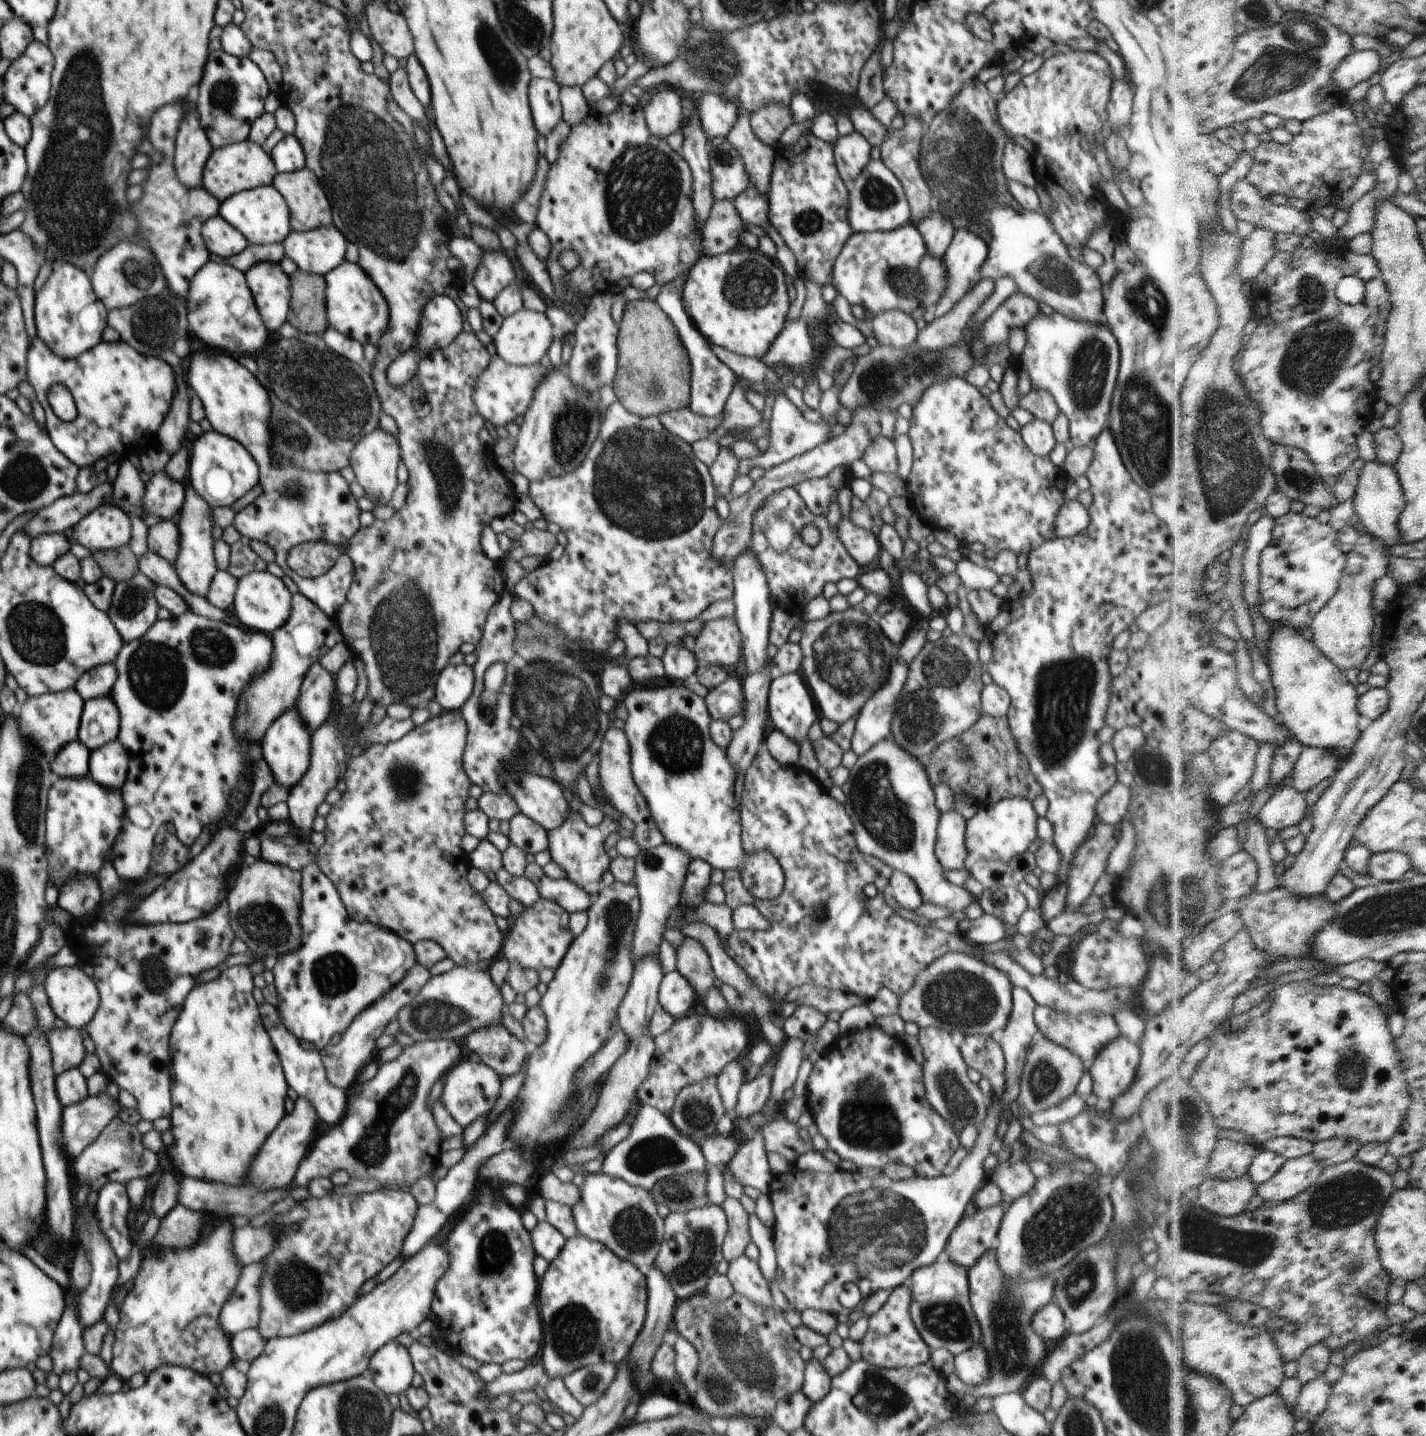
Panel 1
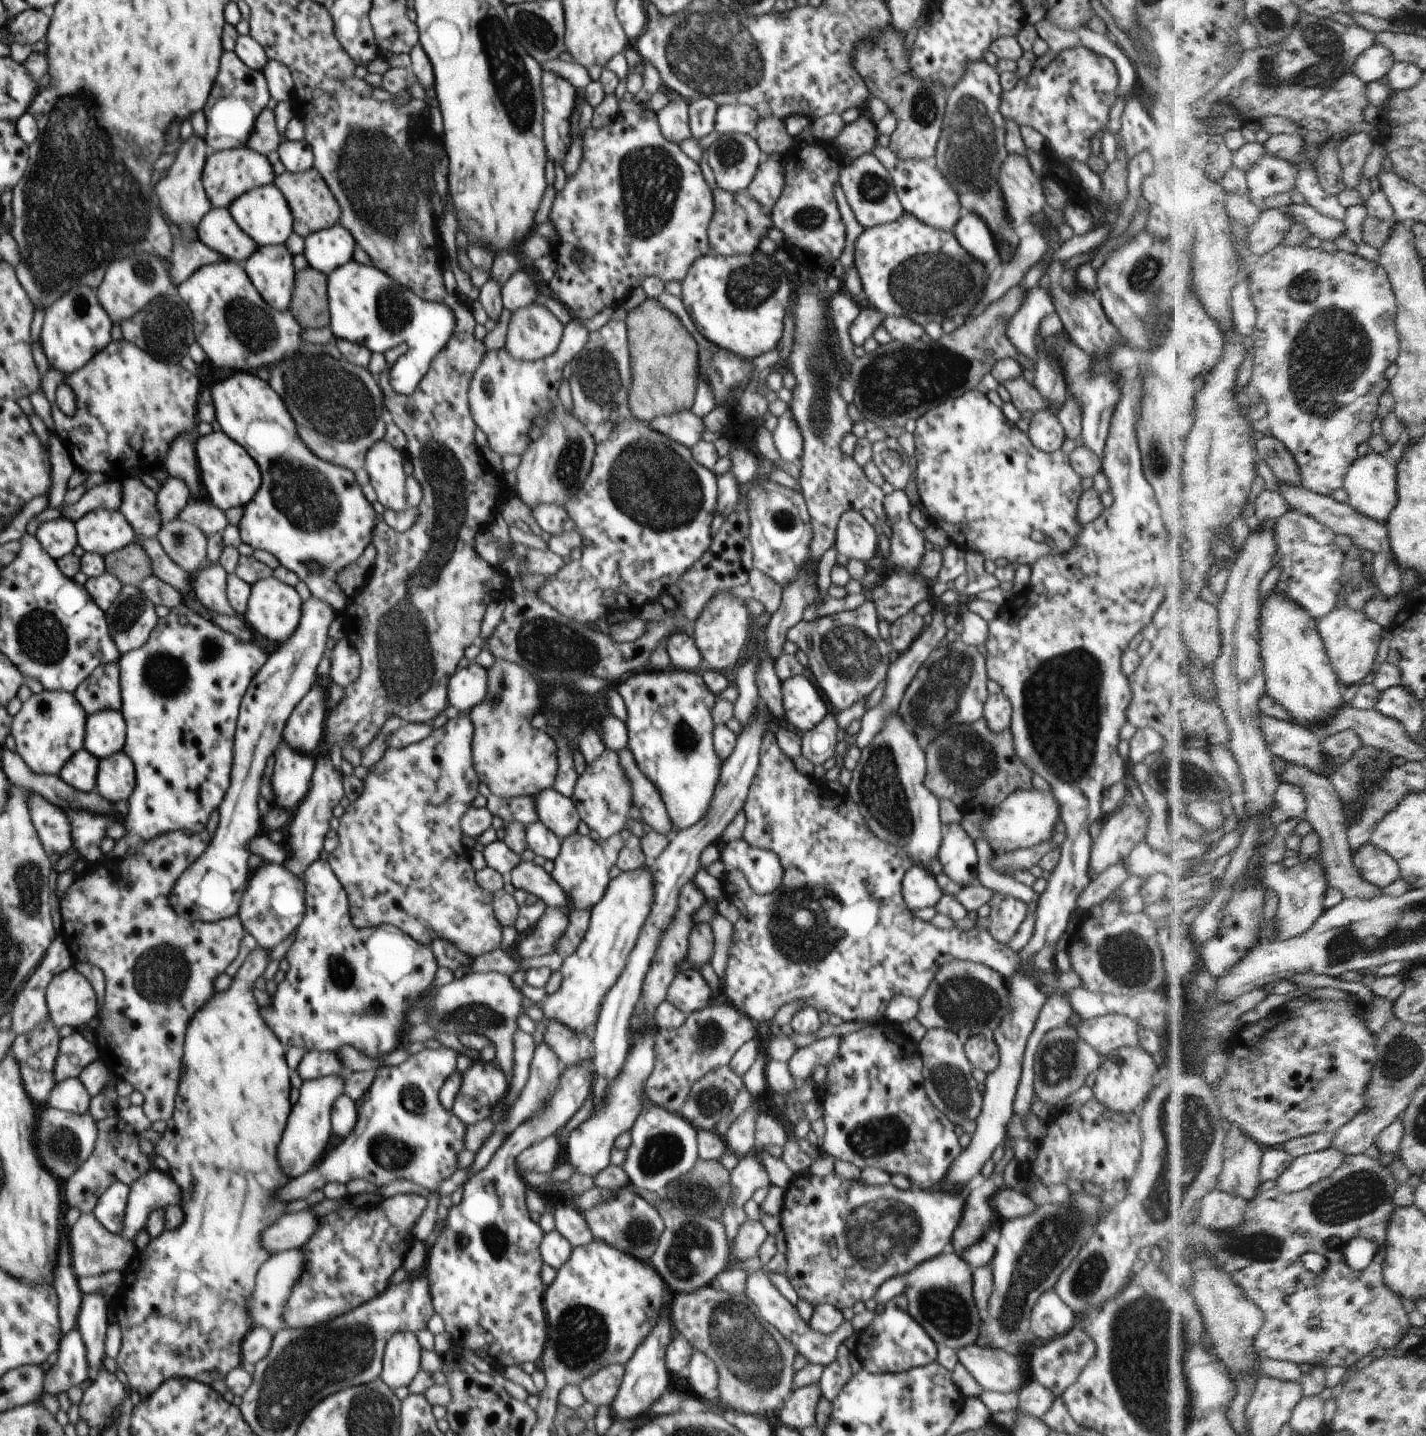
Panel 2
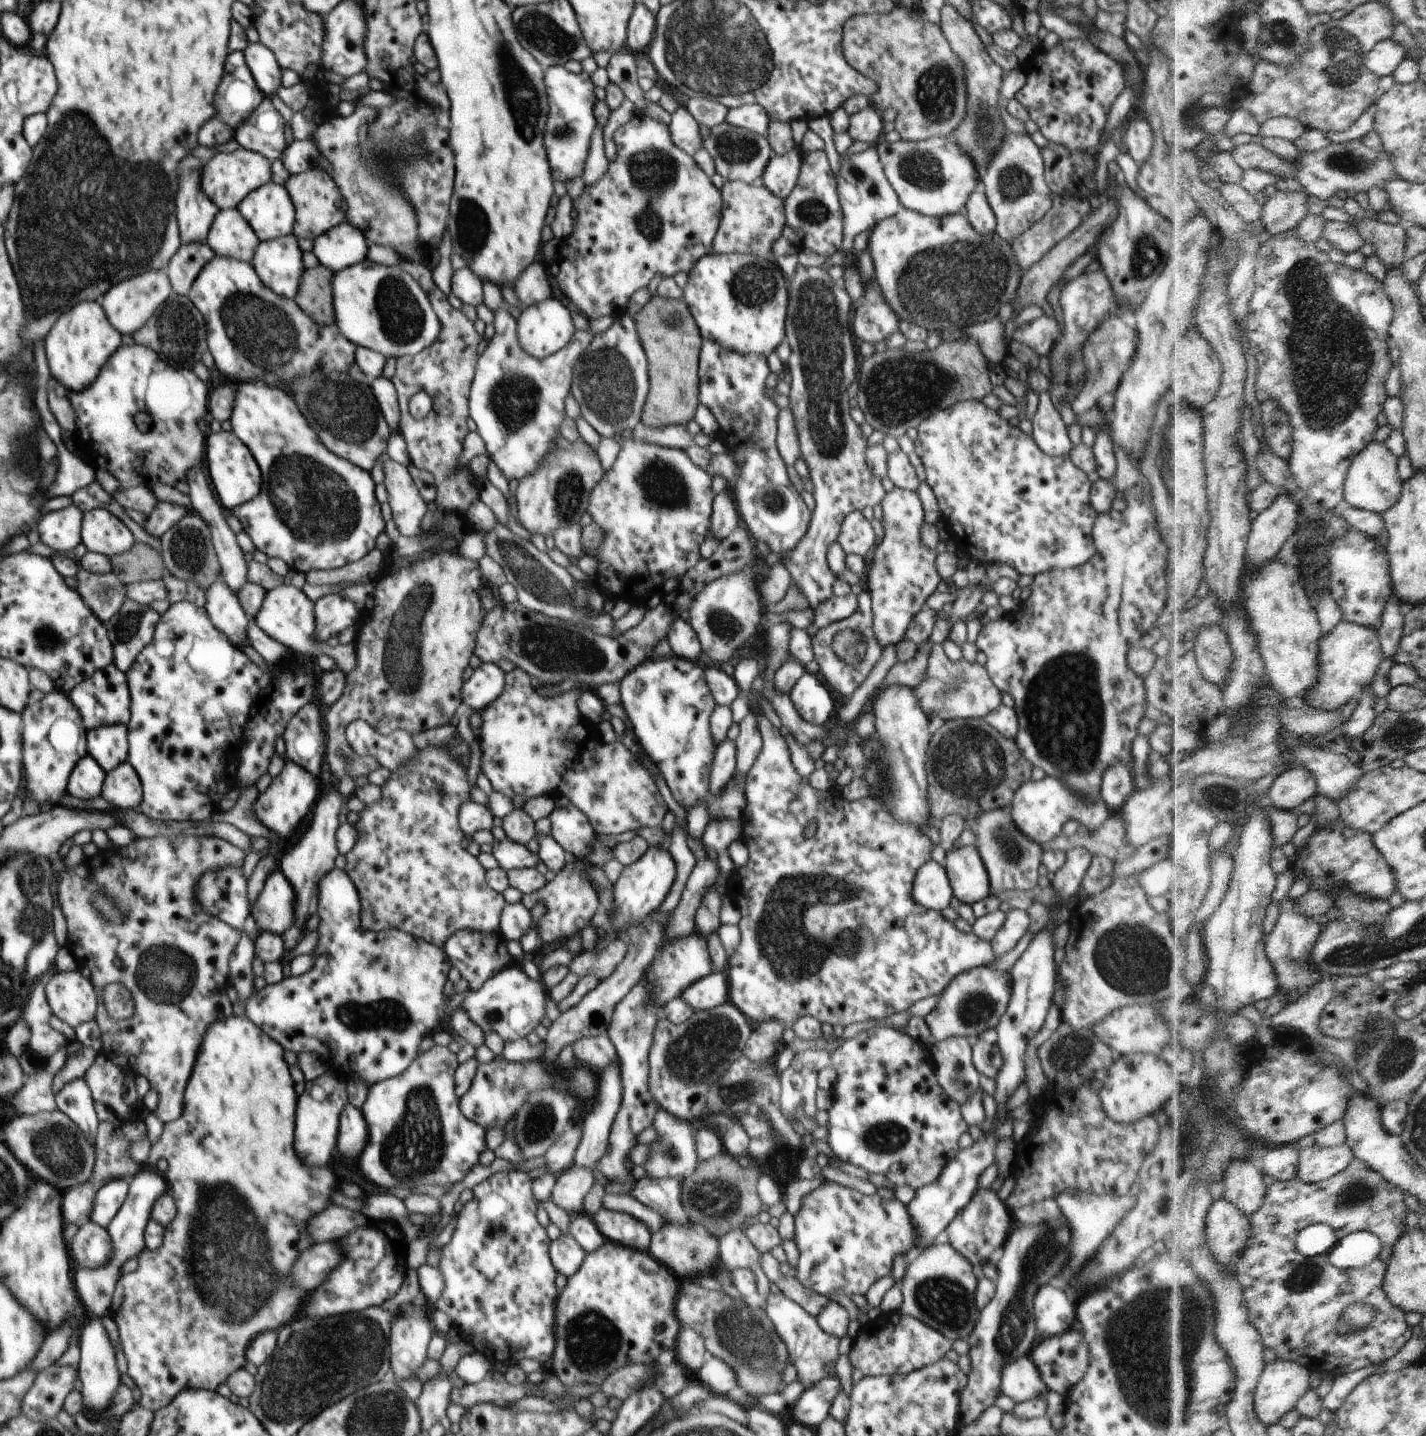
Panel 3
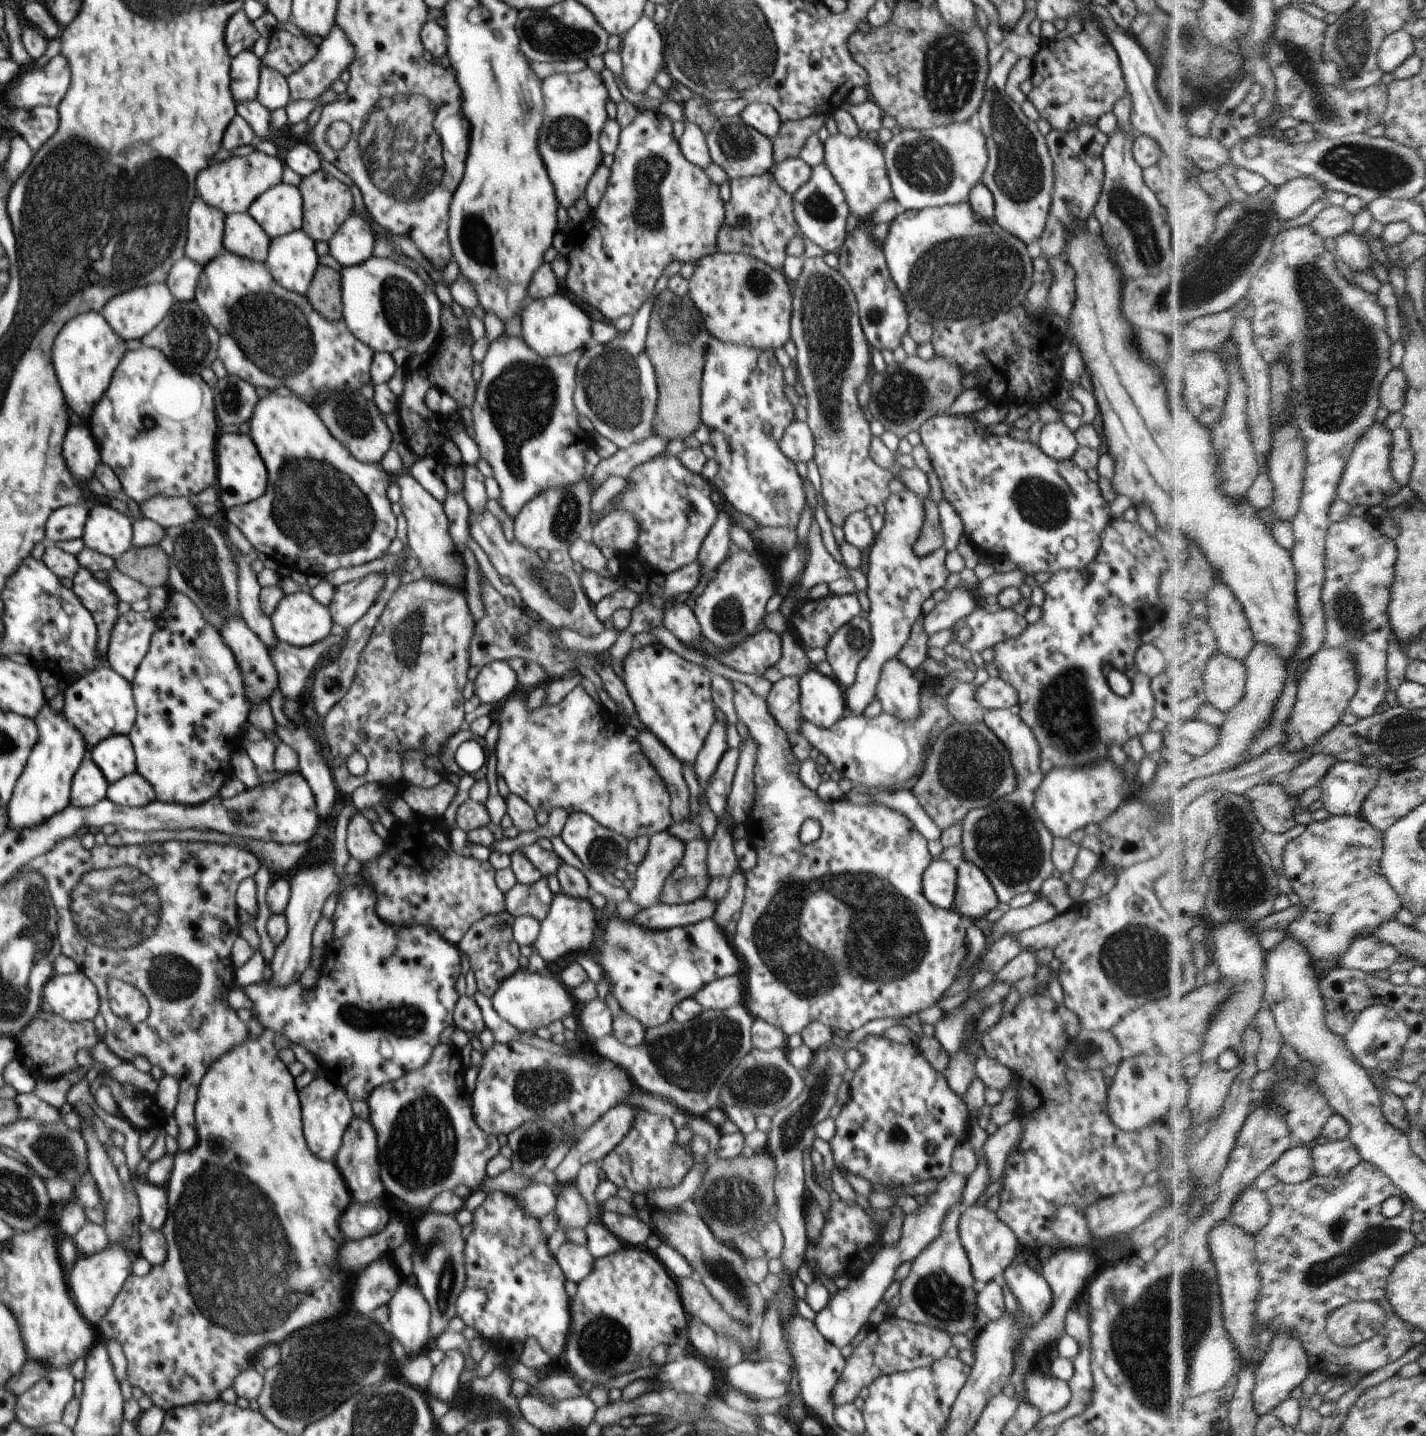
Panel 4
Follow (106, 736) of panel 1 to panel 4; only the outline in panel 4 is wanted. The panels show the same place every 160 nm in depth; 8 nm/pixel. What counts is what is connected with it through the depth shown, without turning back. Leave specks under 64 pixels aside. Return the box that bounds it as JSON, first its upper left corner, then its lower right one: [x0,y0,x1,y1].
[88,735,136,784]

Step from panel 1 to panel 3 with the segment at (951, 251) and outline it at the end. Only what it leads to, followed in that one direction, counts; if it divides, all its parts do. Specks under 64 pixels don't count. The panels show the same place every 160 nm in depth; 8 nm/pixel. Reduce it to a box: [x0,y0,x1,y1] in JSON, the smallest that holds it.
[964,186,996,235]

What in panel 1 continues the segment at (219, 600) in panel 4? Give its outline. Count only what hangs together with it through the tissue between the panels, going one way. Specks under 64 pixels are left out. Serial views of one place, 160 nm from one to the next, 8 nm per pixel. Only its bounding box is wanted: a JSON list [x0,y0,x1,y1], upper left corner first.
[147,520,180,565]

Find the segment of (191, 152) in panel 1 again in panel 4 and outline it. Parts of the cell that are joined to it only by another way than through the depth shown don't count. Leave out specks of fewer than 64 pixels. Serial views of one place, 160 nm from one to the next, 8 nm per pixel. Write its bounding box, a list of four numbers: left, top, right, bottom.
[185,196,225,267]

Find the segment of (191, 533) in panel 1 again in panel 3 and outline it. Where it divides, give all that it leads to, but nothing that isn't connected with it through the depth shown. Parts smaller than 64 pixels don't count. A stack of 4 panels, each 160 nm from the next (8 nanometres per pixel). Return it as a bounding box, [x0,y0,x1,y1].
[204,580,249,648]

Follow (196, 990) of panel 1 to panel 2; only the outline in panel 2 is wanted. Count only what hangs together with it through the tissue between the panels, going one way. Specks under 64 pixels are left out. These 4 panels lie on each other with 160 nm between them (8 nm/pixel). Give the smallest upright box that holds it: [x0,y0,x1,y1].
[115,946,293,1399]

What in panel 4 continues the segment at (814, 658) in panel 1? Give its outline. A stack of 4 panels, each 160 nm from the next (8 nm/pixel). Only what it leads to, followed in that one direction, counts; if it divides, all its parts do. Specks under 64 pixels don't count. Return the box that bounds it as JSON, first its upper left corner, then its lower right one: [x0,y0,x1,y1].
[825,614,871,684]

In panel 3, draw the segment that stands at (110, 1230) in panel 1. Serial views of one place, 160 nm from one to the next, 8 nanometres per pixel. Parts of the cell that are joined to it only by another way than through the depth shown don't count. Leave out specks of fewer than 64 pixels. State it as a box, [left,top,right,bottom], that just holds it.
[91,1179,129,1228]

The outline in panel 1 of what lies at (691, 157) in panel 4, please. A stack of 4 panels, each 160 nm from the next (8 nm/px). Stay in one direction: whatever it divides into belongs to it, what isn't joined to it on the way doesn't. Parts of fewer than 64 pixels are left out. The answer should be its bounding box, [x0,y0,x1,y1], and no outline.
[643,88,683,139]

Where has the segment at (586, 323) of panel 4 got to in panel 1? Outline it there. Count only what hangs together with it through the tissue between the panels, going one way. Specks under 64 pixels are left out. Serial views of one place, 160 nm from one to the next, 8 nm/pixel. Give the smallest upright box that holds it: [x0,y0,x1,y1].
[492,307,556,366]

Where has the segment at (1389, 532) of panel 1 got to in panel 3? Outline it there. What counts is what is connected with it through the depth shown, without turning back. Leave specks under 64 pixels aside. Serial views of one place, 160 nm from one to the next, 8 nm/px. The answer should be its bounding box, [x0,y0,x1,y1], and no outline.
[1345,441,1405,514]

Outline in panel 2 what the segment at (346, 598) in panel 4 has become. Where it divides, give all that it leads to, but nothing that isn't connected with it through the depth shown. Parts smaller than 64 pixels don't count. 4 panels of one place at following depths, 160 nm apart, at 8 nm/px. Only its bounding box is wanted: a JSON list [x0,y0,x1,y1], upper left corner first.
[169,597,338,923]

